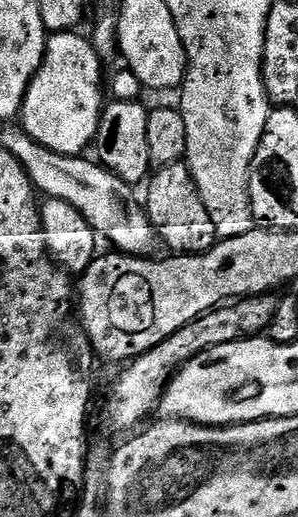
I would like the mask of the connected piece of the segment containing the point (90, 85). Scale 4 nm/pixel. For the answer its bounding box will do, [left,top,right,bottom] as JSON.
[19,31,105,157]

